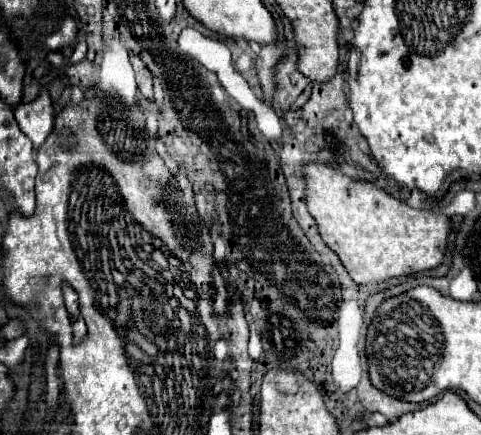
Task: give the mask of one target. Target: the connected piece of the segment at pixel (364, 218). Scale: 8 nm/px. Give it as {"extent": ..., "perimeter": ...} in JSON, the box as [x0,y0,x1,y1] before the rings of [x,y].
{"extent":[304,163,452,283],"perimeter":[[[312,163],[304,169],[304,173],[306,173],[306,185],[308,185],[306,187],[308,211],[316,219],[324,243],[340,257],[342,265],[346,267],[346,271],[356,283],[382,283],[392,277],[402,277],[402,275],[434,269],[444,261],[446,241],[452,231],[452,223],[444,213],[412,209],[404,201],[394,199],[392,195],[378,189],[376,185],[352,181],[344,177],[342,173],[328,169],[328,165]]]}

